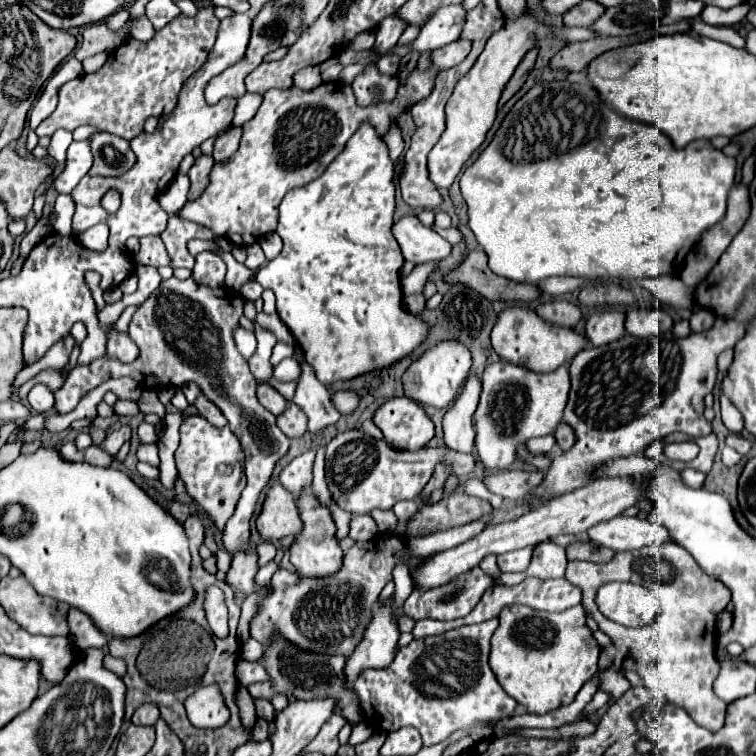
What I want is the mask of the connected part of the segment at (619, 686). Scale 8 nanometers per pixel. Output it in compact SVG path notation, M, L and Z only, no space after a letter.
M615 666L607 668L605 672L601 672L601 676L599 676L599 678L601 678L599 690L607 692L611 698L621 698L621 696L631 688L631 684L625 680L623 672L621 672L621 670L617 670Z

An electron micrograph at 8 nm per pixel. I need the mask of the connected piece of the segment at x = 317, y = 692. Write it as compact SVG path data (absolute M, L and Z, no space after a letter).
M275 640L265 656L263 664L275 684L249 684L247 690L253 698L271 698L277 692L283 692L289 696L291 702L295 700L315 700L315 698L333 698L335 700L335 714L343 716L347 722L357 724L363 720L361 716L361 702L355 694L355 690L345 680L345 658L343 656L321 656L321 654L307 654L299 648L293 648L291 644L285 644L285 640Z

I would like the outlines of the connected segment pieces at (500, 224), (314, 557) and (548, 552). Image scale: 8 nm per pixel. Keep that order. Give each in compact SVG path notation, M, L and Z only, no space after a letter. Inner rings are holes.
M553 82L553 84L535 84L523 98L519 98L513 104L501 128L495 132L491 144L463 172L461 196L469 212L469 228L473 230L477 242L483 246L485 254L489 256L489 268L497 276L505 276L509 280L527 282L527 284L535 284L551 276L593 276L593 280L601 276L653 278L659 276L661 272L677 272L689 250L699 240L701 232L717 224L725 216L727 194L733 182L735 182L735 158L729 158L721 150L715 150L709 144L709 140L695 140L689 142L685 148L677 150L657 126L629 120L617 114L607 102L603 102L599 92L589 82L585 84ZM553 104L563 104L563 106L553 110Z
M303 488L297 498L299 518L303 522L303 530L295 536L291 544L291 564L297 568L301 576L331 576L341 568L343 550L335 536L335 524L327 506L323 506L311 488Z
M541 542L537 548L533 548L531 564L525 572L519 574L501 574L501 582L505 586L517 586L527 578L561 578L567 568L567 556L565 548L557 546L555 542Z

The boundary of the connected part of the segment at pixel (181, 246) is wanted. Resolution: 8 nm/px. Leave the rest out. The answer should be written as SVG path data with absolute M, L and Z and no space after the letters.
M169 216L169 224L165 232L161 234L161 240L167 248L167 254L171 258L171 268L193 268L195 258L187 250L187 242L191 238L201 238L201 240L215 240L217 236L208 228L201 228L199 224L193 224L185 218Z

